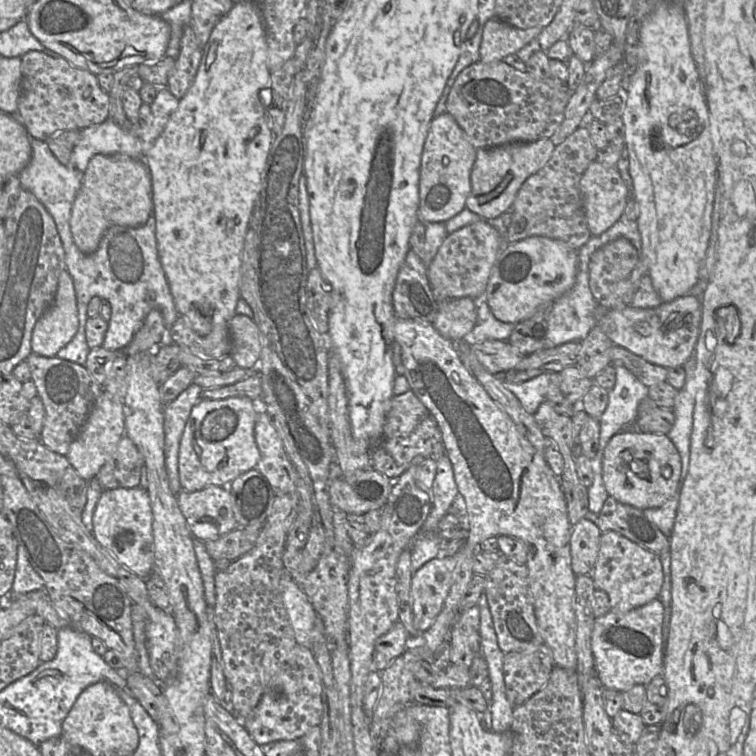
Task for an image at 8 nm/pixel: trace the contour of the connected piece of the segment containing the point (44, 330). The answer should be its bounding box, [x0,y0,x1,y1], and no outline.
[31,270,79,358]

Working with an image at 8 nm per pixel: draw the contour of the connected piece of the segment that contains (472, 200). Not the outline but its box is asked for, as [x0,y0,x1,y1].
[466,138,554,220]

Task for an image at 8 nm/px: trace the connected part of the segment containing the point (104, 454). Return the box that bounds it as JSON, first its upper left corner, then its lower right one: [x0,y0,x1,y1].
[65,391,125,481]

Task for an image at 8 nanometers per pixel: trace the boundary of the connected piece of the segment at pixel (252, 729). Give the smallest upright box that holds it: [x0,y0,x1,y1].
[241,644,322,746]

